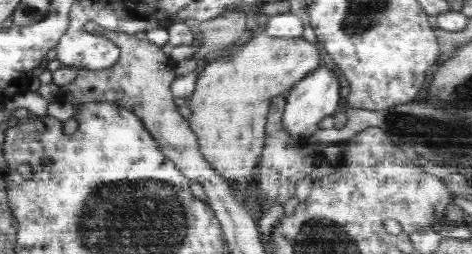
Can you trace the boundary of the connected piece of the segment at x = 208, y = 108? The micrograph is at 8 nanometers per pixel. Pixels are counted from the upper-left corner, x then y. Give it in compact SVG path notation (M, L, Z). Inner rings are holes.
M262 33L249 39L242 49L245 55L227 55L221 59L209 57L203 61L195 89L191 94L192 114L188 119L191 129L199 137L198 146L203 158L229 182L233 196L237 197L241 203L244 199L253 202L253 193L247 194L247 189L249 189L247 187L256 182L256 167L266 143L265 121L267 121L271 101L322 65L316 46L304 37L275 38Z

